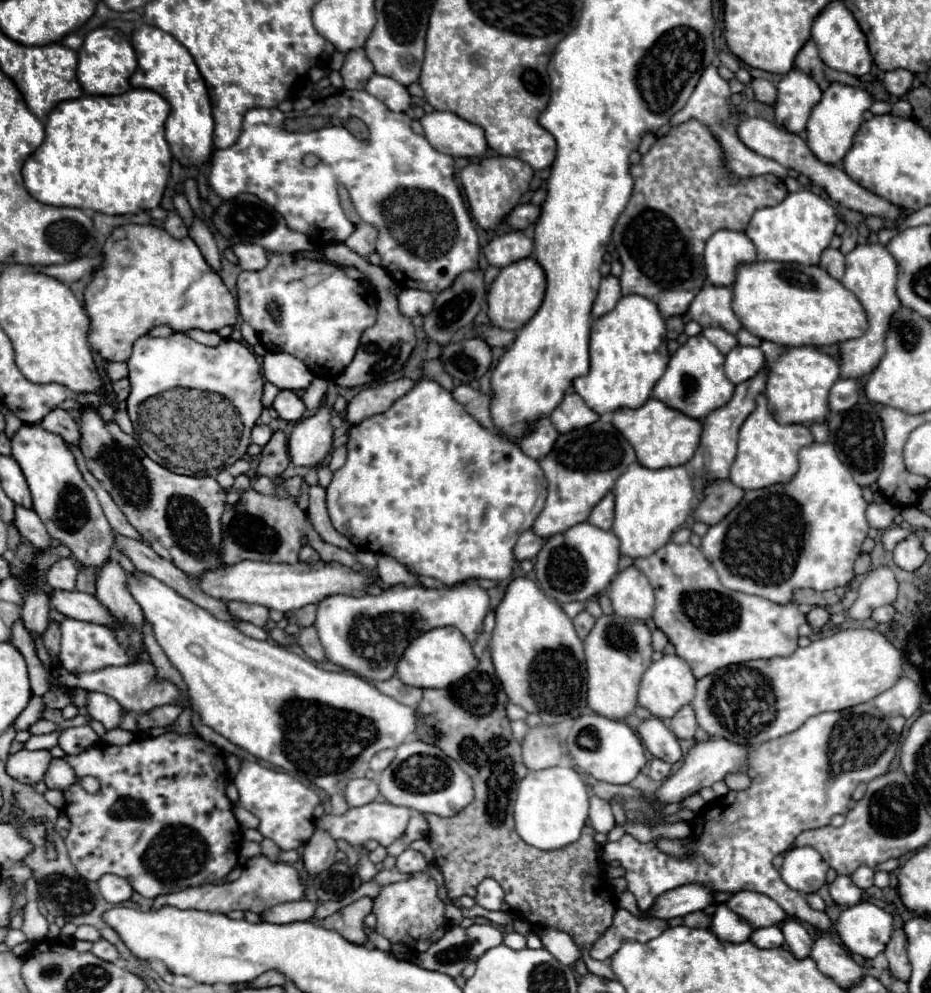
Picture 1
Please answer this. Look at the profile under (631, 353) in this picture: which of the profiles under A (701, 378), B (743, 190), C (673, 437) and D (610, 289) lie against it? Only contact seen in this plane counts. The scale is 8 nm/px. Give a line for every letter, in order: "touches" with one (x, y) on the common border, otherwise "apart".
A: touches (660, 376)
B: touches (647, 299)
C: touches (632, 407)
D: touches (609, 311)

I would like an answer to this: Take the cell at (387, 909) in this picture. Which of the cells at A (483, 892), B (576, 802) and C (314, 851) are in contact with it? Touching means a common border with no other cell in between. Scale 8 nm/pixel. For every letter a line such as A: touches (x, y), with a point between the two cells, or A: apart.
A: apart
B: apart
C: apart

